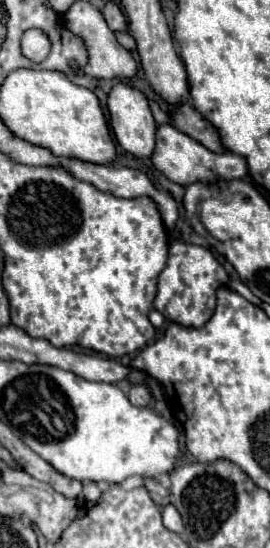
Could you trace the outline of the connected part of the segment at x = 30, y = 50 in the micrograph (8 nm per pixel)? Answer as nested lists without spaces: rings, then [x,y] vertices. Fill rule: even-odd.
[[[30,29],[22,35],[20,47],[22,47],[22,55],[26,59],[30,59],[32,63],[42,63],[42,59],[46,59],[46,55],[50,53],[50,39],[48,39],[46,31]]]

